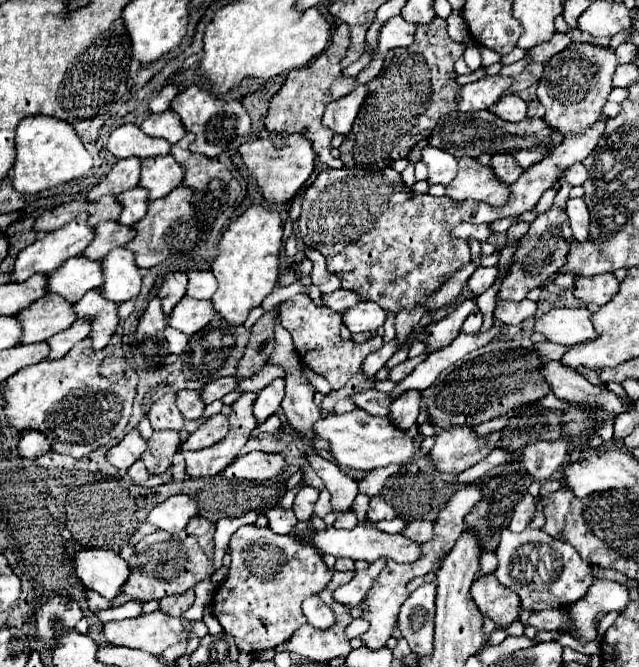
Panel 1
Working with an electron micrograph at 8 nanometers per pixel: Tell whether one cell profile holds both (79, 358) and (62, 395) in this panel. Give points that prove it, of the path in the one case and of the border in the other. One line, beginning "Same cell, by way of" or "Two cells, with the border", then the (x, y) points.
Same cell, by way of (79, 373)

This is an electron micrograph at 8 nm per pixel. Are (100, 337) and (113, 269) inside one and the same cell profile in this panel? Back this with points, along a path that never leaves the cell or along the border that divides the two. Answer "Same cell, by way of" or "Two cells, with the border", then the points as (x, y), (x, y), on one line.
Two cells, with the border (101, 289), (108, 300), (111, 300), (112, 302), (117, 302), (119, 305)

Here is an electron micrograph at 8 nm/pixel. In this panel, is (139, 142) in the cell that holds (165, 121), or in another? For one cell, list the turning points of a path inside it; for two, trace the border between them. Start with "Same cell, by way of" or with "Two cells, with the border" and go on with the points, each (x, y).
Two cells, with the border (140, 126), (140, 128), (148, 136), (153, 136), (154, 138), (163, 138), (164, 140), (167, 140), (168, 142), (170, 142), (170, 144), (172, 144)

